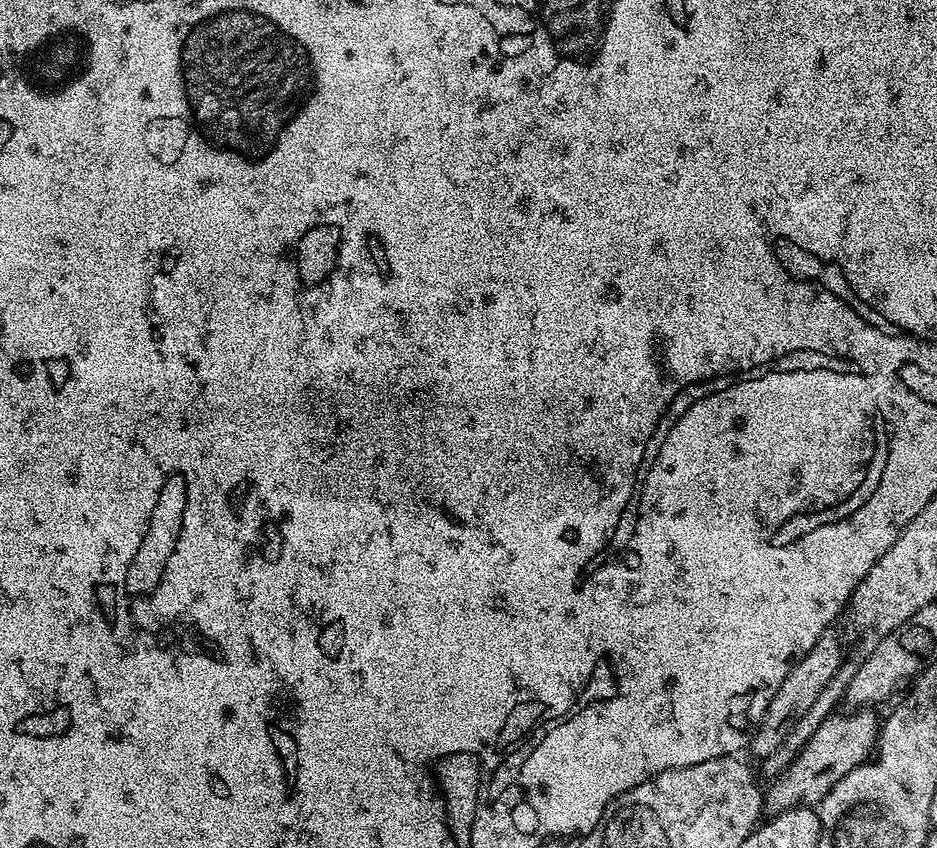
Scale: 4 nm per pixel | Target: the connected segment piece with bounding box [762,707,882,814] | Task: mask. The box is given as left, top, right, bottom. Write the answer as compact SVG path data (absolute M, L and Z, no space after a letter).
M861 707L852 710L849 716L831 714L814 730L814 734L804 744L804 748L797 752L791 763L779 776L771 781L766 788L766 795L762 800L765 813L779 814L789 812L791 808L801 806L816 806L825 795L835 786L850 770L859 764L868 763L875 753L880 739L881 717L875 716L871 707Z

